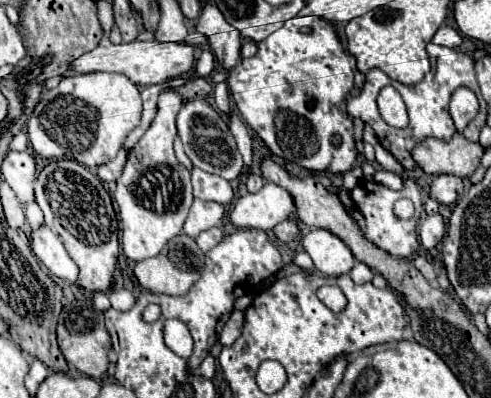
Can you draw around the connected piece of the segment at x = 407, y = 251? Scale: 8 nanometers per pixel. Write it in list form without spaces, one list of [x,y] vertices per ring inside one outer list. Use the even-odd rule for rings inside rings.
[[[405,179],[405,189],[403,191],[391,191],[387,189],[385,185],[379,185],[379,183],[373,183],[373,181],[363,181],[355,191],[351,191],[351,197],[355,201],[355,207],[361,209],[363,217],[365,217],[365,233],[367,233],[367,239],[373,241],[377,247],[385,249],[387,253],[395,255],[395,257],[411,257],[417,249],[419,249],[419,241],[417,241],[417,221],[419,221],[419,213],[423,211],[423,205],[421,205],[421,193],[417,189],[417,183],[411,181],[411,179]],[[401,197],[407,197],[415,203],[415,215],[407,221],[399,221],[395,219],[393,215],[393,203]]]

